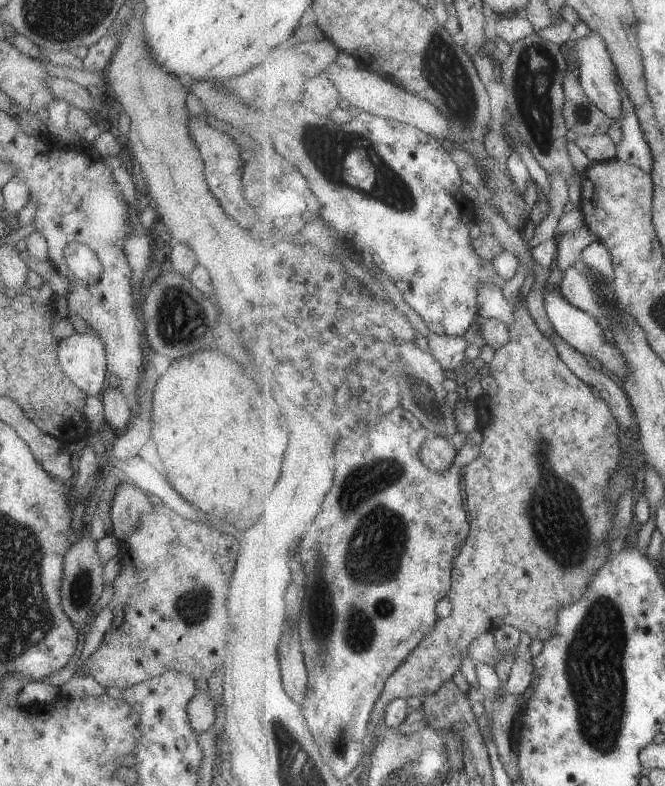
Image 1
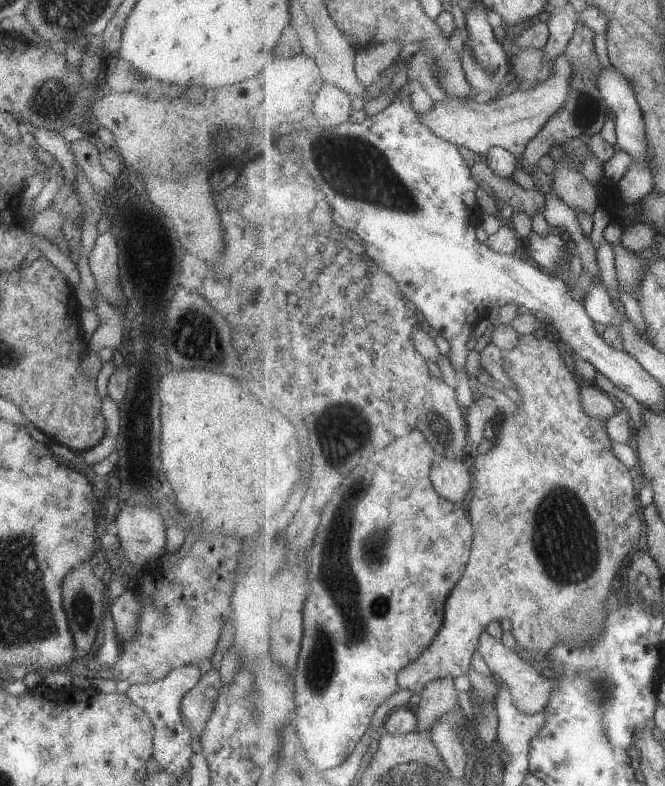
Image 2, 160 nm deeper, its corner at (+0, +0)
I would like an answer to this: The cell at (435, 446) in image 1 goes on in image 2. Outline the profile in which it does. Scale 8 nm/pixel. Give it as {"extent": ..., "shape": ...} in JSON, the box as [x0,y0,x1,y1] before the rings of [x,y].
{"extent":[431,456,472,508],"shape":[[[437,456],[431,473],[435,490],[441,492],[443,498],[458,505],[461,504],[463,508],[467,508],[467,492],[472,492],[471,474],[467,469],[468,464],[467,458],[450,459]]]}

